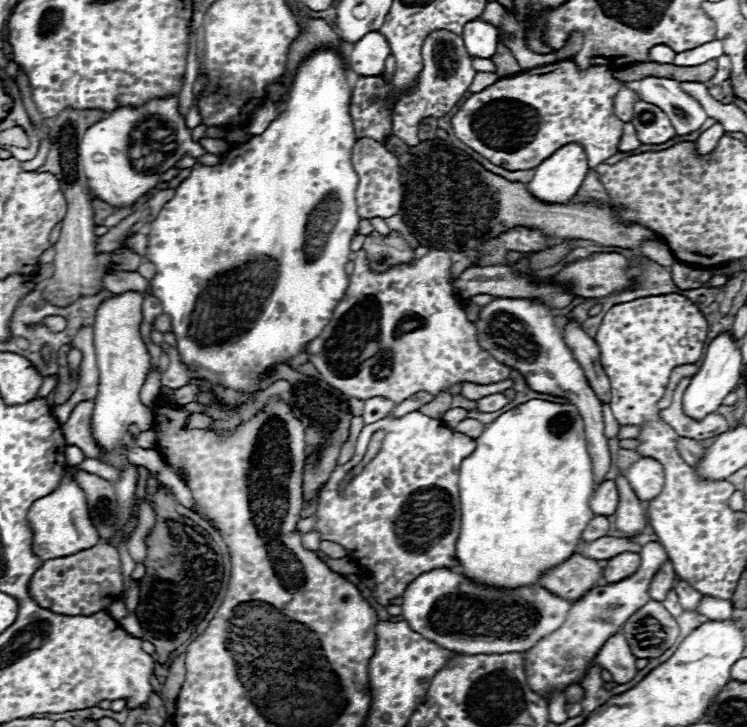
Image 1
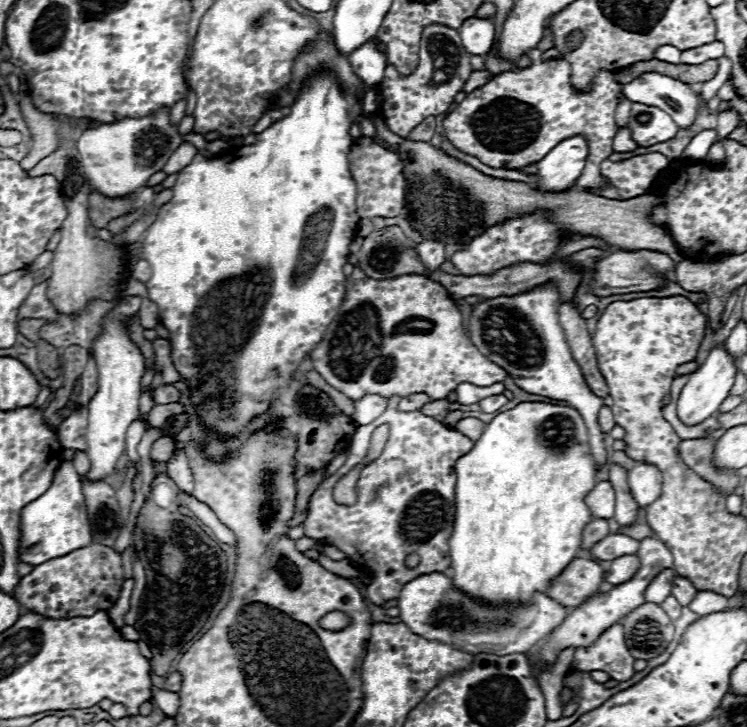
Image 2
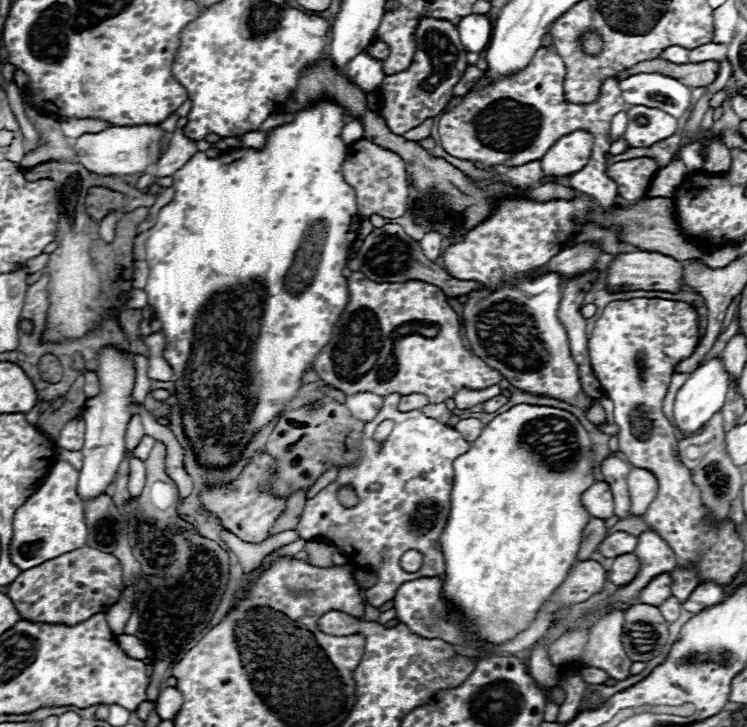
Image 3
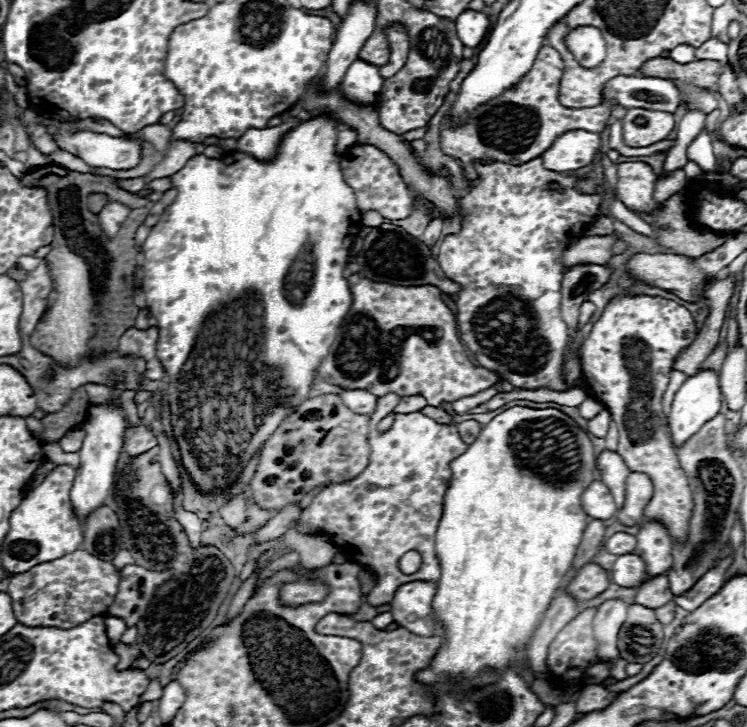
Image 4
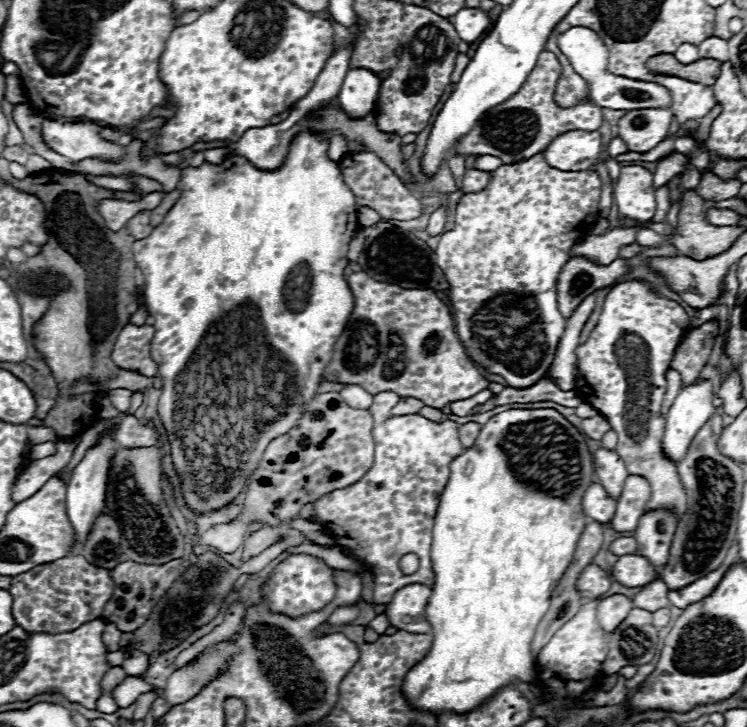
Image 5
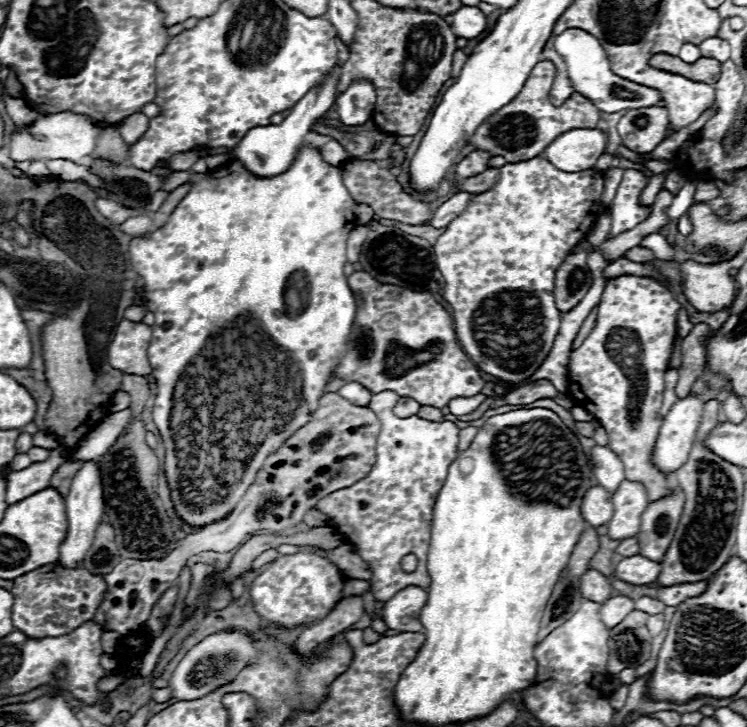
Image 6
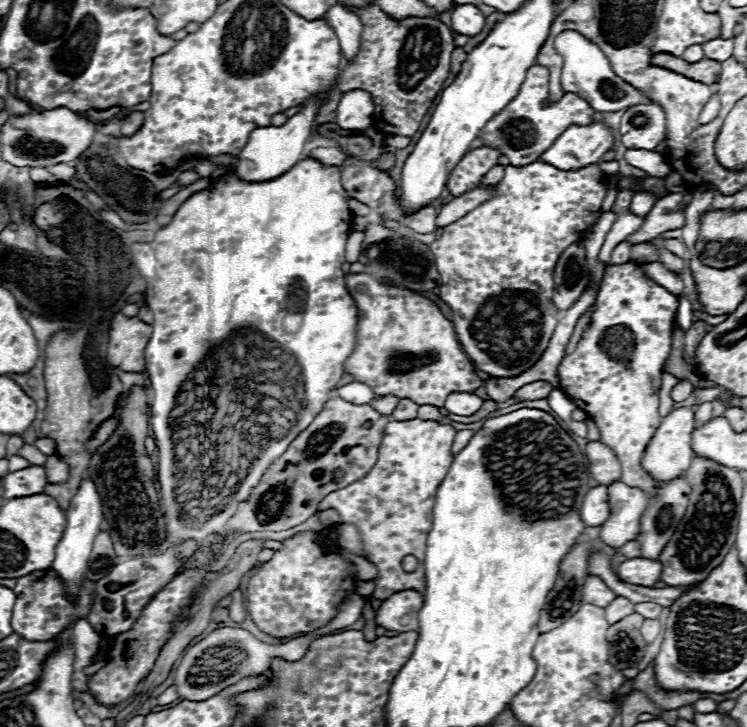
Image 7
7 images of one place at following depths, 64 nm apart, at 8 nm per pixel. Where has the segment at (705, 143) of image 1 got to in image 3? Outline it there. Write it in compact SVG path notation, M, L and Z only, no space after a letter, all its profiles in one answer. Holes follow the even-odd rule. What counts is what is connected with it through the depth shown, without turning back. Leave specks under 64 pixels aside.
M694 140L690 142L688 146L682 148L680 152L680 158L682 162L686 164L686 168L692 172L692 170L702 170L704 168L704 158L702 158L702 142L700 140Z

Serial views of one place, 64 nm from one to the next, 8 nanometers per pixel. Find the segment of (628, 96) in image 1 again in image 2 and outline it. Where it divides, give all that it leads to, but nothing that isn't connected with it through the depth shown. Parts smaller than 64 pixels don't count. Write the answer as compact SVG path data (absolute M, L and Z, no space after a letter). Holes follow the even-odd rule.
M622 96L620 104L616 108L616 124L618 126L626 126L628 124L628 120L630 120L630 106L632 106L632 102L626 96Z

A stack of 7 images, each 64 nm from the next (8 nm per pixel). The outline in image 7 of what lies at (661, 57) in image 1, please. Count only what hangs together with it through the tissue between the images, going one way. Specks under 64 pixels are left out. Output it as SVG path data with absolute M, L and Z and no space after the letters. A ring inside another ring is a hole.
M694 44L694 46L688 46L688 48L684 50L684 54L682 54L680 58L684 58L686 62L698 62L698 60L702 60L702 58L704 58L704 52L702 52L702 46L700 46L700 44Z

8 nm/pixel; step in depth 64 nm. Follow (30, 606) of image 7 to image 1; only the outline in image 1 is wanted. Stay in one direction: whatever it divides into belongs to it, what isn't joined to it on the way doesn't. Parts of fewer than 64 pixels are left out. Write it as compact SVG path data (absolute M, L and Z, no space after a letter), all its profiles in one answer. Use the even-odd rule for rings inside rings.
M96 544L68 558L46 560L30 582L30 594L40 602L40 606L68 616L78 614L88 616L106 610L114 600L118 600L120 592L122 592L120 554L116 548L108 544Z

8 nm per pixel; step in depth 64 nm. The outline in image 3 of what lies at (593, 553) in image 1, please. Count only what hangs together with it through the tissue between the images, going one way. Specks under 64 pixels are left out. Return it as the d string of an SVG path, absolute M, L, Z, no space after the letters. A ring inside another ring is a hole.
M614 532L614 534L610 534L610 536L606 536L602 540L602 544L598 546L598 552L604 558L616 558L616 556L634 552L636 546L638 546L638 538L636 536L626 534L626 532Z

